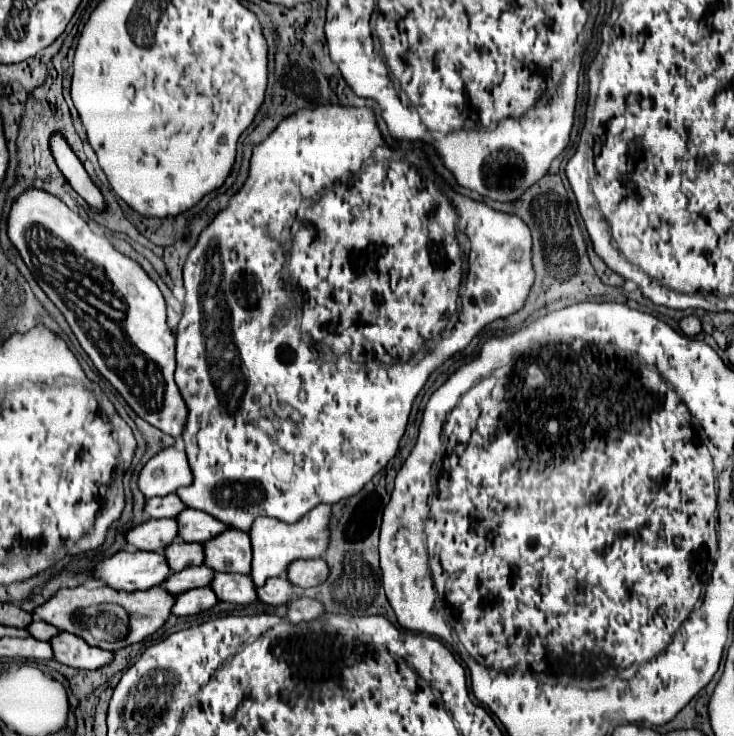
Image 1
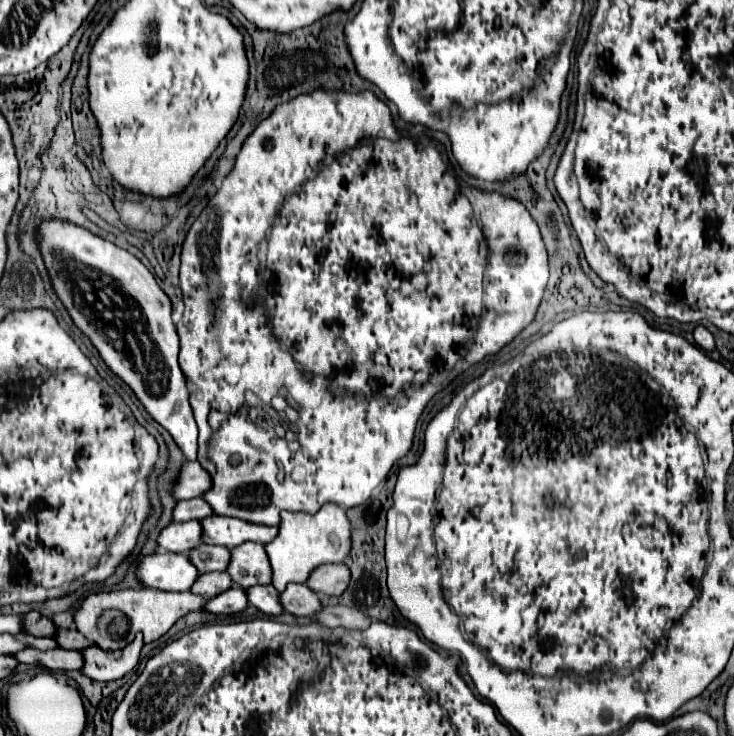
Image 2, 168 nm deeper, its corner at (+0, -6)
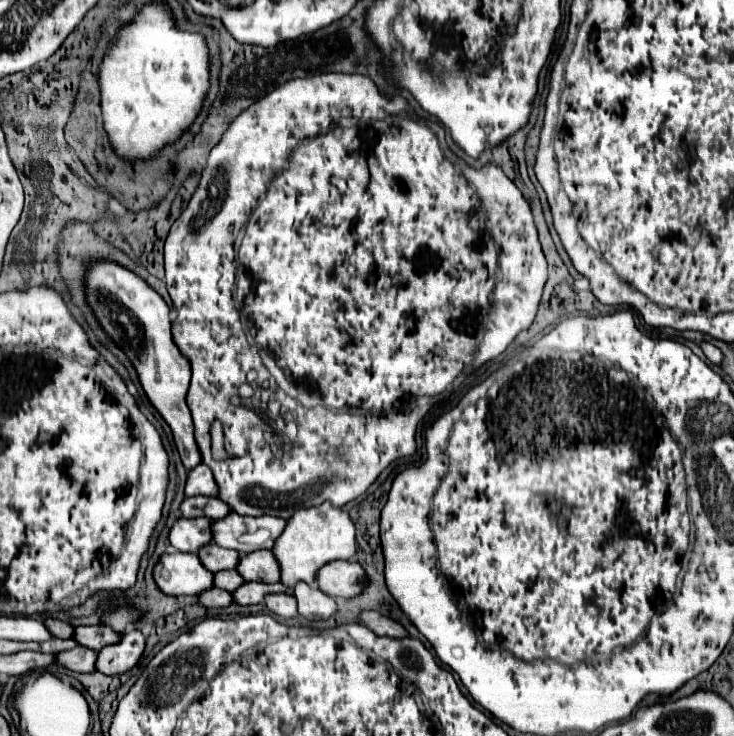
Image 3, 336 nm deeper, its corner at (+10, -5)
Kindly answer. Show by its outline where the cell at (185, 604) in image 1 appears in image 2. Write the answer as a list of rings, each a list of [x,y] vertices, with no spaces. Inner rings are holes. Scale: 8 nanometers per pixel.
[[[232,587],[224,593],[220,593],[218,597],[212,599],[212,603],[208,603],[208,607],[204,607],[210,613],[238,613],[242,609],[248,607],[248,593],[244,587]]]

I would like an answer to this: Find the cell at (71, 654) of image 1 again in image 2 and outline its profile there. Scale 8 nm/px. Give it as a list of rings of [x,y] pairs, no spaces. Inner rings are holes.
[[[136,635],[136,639],[128,643],[124,649],[116,649],[116,651],[88,647],[88,651],[84,651],[84,659],[88,659],[88,663],[84,663],[82,673],[94,681],[122,679],[138,665],[142,647],[144,647],[144,641],[140,639],[140,635]]]

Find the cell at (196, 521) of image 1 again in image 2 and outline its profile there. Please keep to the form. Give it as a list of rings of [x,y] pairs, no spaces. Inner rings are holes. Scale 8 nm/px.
[[[212,515],[208,519],[202,519],[202,527],[204,527],[202,543],[224,545],[230,549],[246,541],[268,545],[278,535],[278,527],[256,525],[236,517],[222,517],[222,515]]]

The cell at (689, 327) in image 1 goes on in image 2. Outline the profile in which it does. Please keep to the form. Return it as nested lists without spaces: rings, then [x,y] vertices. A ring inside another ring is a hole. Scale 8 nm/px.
[[[702,325],[696,327],[696,331],[694,331],[694,339],[696,339],[696,343],[698,343],[704,351],[714,351],[714,349],[716,349],[716,343],[714,343],[712,333],[710,333],[706,327],[702,327]]]

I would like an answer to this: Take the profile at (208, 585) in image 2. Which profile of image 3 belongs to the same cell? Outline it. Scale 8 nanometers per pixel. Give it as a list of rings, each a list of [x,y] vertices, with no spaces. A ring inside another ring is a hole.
[[[224,570],[224,572],[218,572],[214,574],[214,586],[216,588],[222,588],[222,590],[236,590],[240,584],[244,584],[242,576],[236,572],[236,570]]]

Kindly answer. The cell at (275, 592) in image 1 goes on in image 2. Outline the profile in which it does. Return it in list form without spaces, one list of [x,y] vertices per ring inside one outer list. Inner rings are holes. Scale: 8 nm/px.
[[[292,583],[286,587],[282,593],[282,605],[288,613],[292,615],[302,615],[302,617],[312,617],[322,611],[322,601],[316,591],[312,591],[304,583]]]

